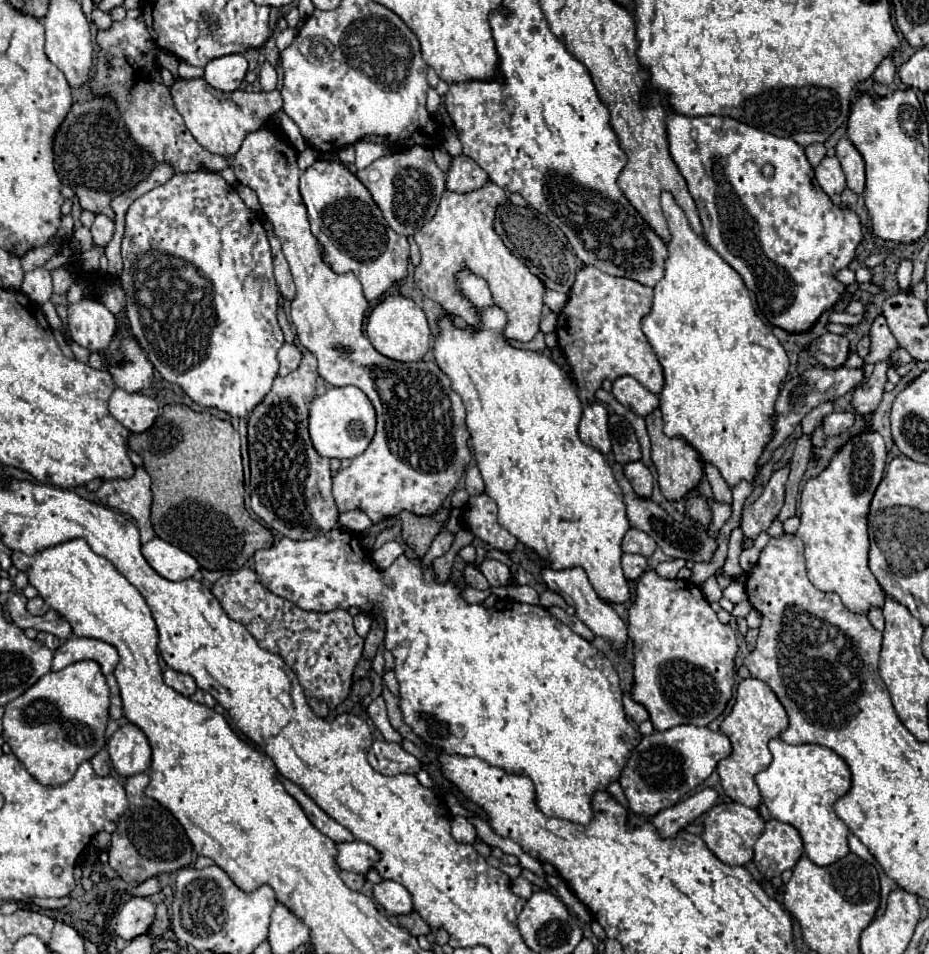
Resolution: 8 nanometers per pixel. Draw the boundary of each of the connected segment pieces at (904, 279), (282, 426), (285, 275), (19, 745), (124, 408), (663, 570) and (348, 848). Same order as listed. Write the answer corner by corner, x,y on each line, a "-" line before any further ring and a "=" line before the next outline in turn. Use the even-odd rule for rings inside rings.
902,260
902,262
900,262
900,268
898,268
898,284
900,284
902,290
912,292
910,276
912,276
912,262
910,262
910,260
=
304,350
298,370
284,378
276,378
270,396
248,420
248,450
250,450
250,506
254,514
266,522
270,530
292,540
312,540
330,532
338,522
338,508
332,498
330,460
320,456
308,436
308,406
322,392
316,358
=
266,222
264,224
266,232
268,232
268,240
270,240
270,246
272,246
272,256
274,256
274,276
276,276
276,282
278,282
278,288
280,288
280,294
292,302
294,296
296,296
296,286
294,286
294,280
292,280
292,274
290,274
290,266
282,254
282,248
280,248
280,240
276,238
272,226
=
82,660
66,666
60,672
48,672
22,696
12,700
4,712
4,740
10,744
12,754
40,784
62,784
74,776
82,760
90,760
104,746
104,730
108,724
110,688
94,660
=
116,388
110,396
110,414
132,434
146,432
156,416
158,416
158,402
144,394
128,394
=
674,559
668,562
660,563
655,571
658,575
666,579
675,579
677,571
685,567
686,561
682,559
=
340,842
336,844
336,864
340,870
348,870
348,872
358,872
358,874
366,874
372,864
380,858
378,852
366,844
366,842

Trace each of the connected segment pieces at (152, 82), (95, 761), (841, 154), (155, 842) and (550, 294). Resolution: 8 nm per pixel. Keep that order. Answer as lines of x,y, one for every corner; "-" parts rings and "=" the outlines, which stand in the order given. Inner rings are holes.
128,10
122,22
114,22
110,30
98,30
98,70
90,86
96,94
110,94
118,100
122,108
122,118
132,134
132,138
146,148
156,162
170,162
176,172
196,172
200,164
216,172
228,166
224,156
210,154
204,150
190,130
186,128
182,116
174,108
168,88
162,84
160,68
154,59
156,44
150,38
140,10
=
102,748
102,750
90,760
90,764
94,766
94,772
96,772
98,776
110,776
110,758
108,758
108,750
106,750
106,748
=
840,138
836,144
836,156
842,164
842,170
846,174
846,184
852,192
862,194
864,190
864,160
858,148
850,142
850,138
=
134,774
126,780
124,790
128,796
128,810
118,820
118,830
112,834
110,846
110,866
126,882
144,882
148,878
160,876
164,872
174,872
186,868
192,862
192,844
186,838
178,820
158,802
146,800
144,788
148,786
148,774
=
546,290
546,294
544,294
544,304
546,304
552,312
556,312
556,314
562,310
562,306
566,304
566,300
568,300
568,296
562,294
562,292

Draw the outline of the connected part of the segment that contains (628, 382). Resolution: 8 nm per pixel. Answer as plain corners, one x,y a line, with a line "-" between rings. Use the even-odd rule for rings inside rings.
622,376
612,384
612,394
614,398
630,408
634,414
646,418
658,408
658,396
646,390
642,384
638,384
632,376

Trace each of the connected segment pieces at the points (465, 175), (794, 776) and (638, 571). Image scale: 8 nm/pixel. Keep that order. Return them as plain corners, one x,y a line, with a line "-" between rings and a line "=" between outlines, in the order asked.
458,156
446,174
446,188
458,194
468,194
480,190
488,184
488,174
468,156
=
776,738
768,744
772,752
772,764
756,774
762,800
772,818
792,824
802,840
806,856
818,866
830,866
850,852
848,826
836,816
834,804
848,794
852,786
852,774
848,764
830,748
820,744
792,746
=
624,554
622,556
622,568
624,568
624,574
626,574
628,580
636,580
648,570
648,562
646,562
644,556

